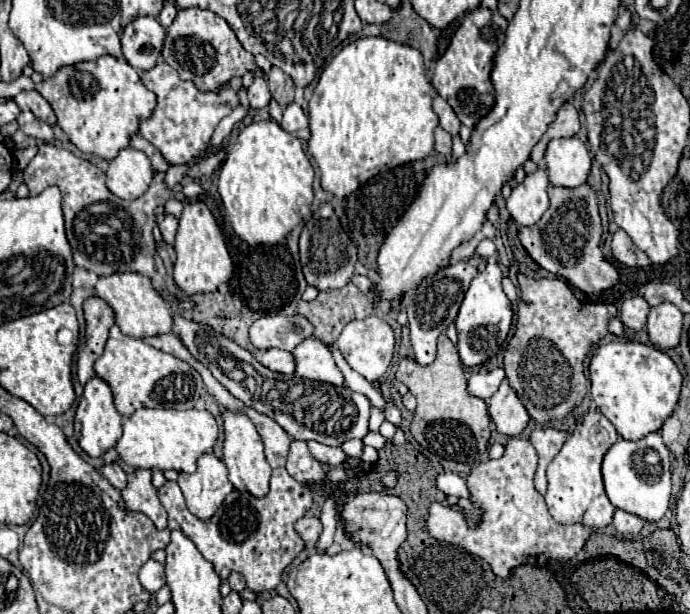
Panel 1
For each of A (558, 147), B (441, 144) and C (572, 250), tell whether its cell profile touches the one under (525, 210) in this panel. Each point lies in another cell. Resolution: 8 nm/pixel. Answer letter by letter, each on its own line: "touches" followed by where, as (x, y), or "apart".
A: touches (546, 173)
B: apart
C: touches (544, 211)

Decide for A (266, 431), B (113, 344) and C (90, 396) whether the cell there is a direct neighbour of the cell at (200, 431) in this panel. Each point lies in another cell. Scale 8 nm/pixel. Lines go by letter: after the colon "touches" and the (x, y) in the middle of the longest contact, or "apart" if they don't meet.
A: apart
B: touches (158, 407)
C: touches (121, 431)

